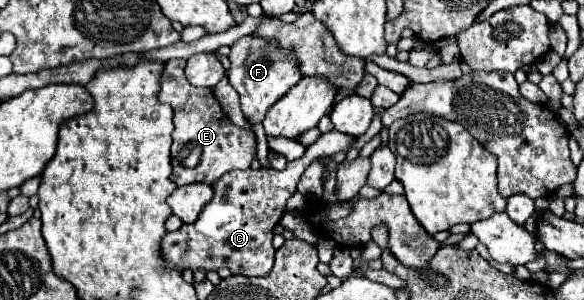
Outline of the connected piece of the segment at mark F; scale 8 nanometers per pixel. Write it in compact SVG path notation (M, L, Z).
M247 35L239 39L237 43L233 43L231 53L229 53L231 71L227 79L241 97L241 107L243 107L245 117L253 121L263 121L267 111L301 79L297 55L291 49L275 47L271 43L277 43L277 41L269 41L263 37L257 39L255 35Z

